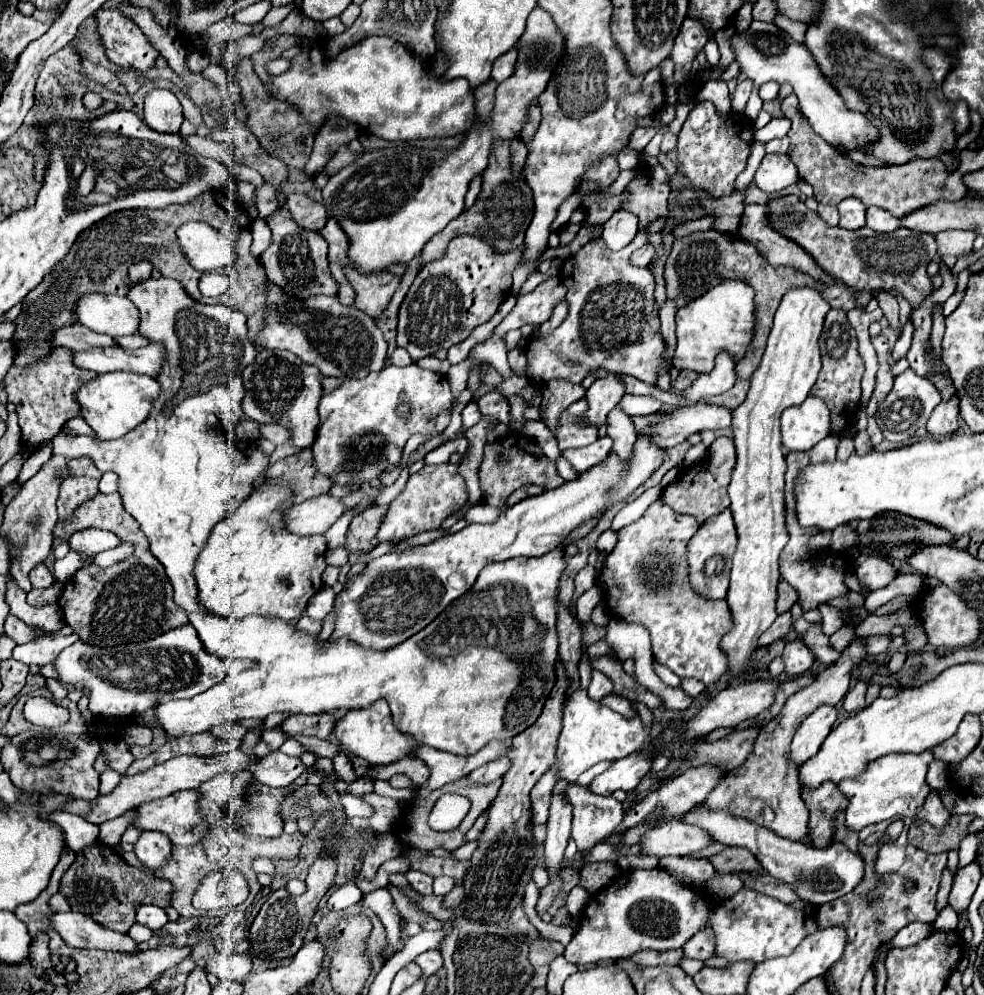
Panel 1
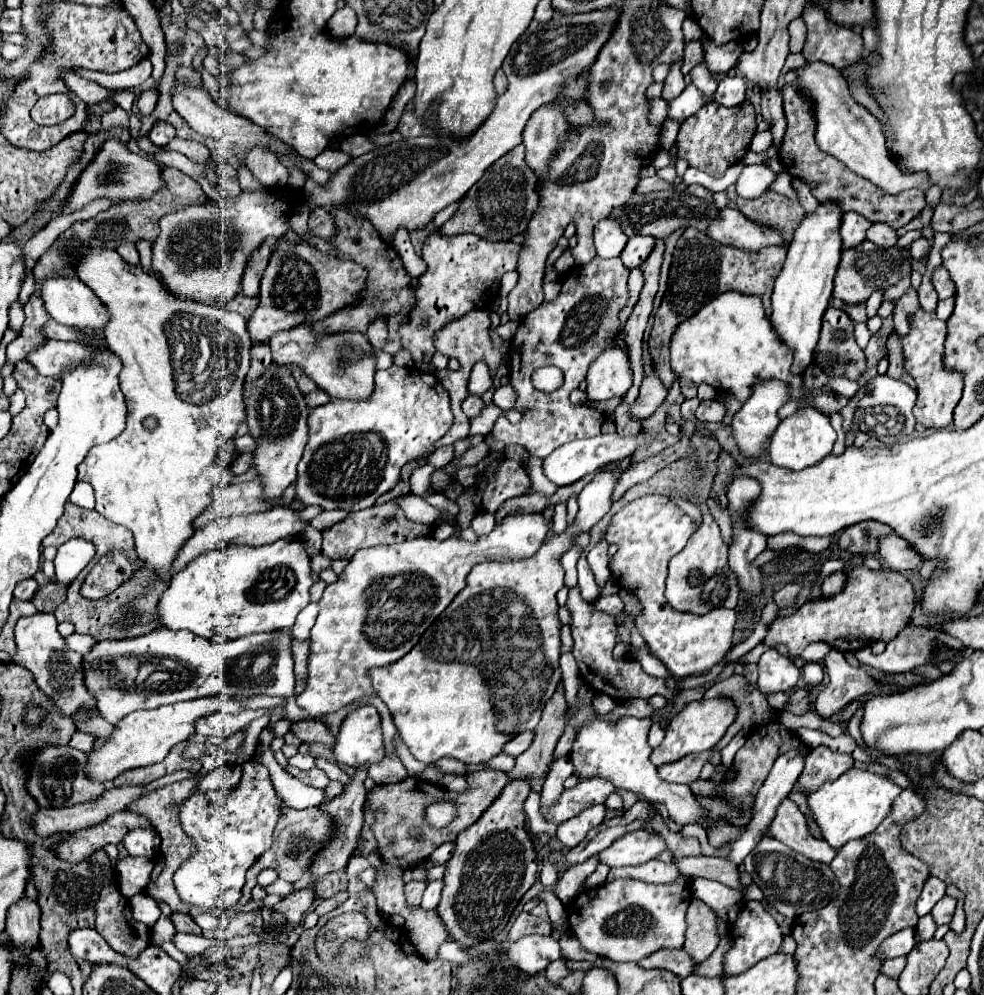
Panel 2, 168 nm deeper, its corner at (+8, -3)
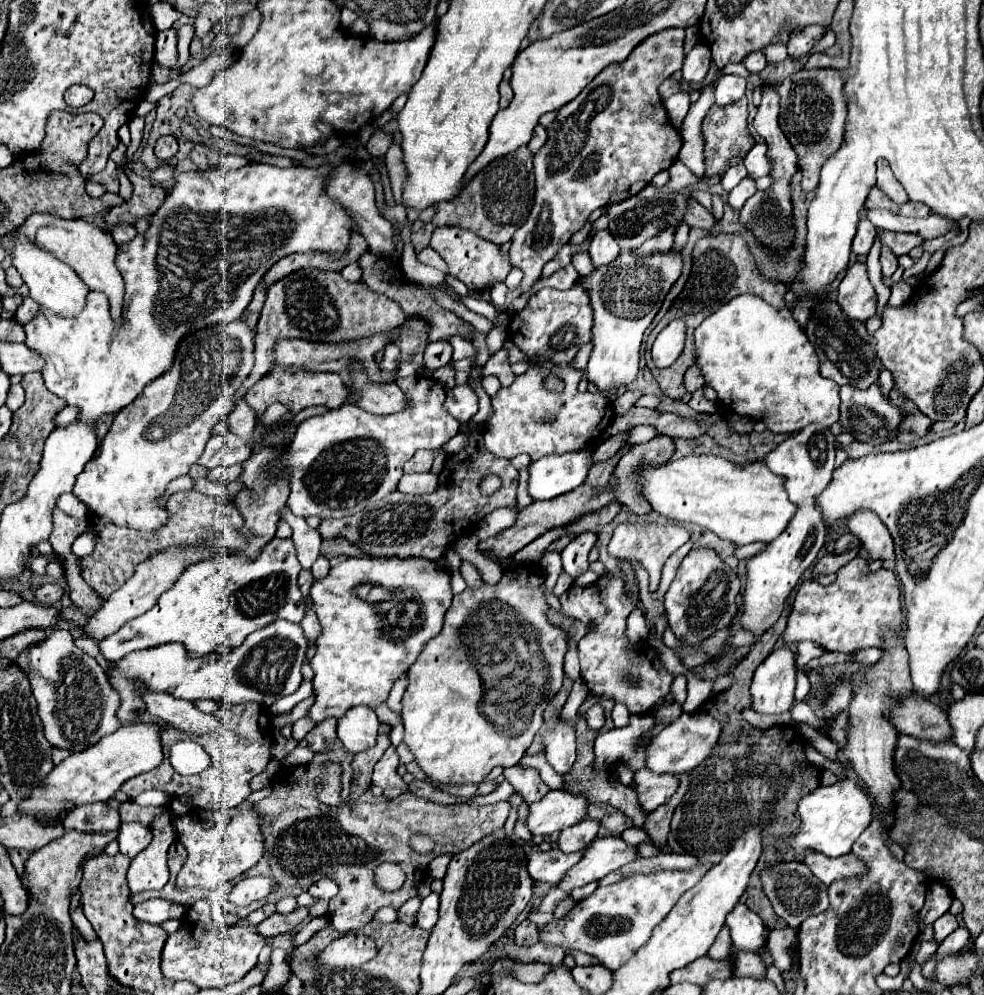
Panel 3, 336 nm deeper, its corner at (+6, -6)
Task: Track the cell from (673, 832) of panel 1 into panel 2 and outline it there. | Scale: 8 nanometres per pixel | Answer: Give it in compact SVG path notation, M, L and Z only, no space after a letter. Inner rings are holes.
M636 830L618 838L610 848L600 852L600 862L608 866L640 866L654 860L666 850L664 838L654 830Z

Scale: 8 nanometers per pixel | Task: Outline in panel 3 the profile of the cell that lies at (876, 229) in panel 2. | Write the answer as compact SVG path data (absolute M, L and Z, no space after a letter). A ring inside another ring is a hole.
M882 247L880 263L882 263L882 275L884 275L884 277L892 277L892 275L894 275L894 271L898 269L896 255L894 255L890 249L886 249L886 247Z

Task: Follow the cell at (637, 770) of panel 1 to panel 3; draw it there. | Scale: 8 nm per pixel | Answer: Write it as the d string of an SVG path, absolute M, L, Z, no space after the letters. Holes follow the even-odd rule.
M550 791L542 801L530 805L526 827L532 835L552 835L554 831L562 831L582 821L586 809L586 797L570 795L566 791Z

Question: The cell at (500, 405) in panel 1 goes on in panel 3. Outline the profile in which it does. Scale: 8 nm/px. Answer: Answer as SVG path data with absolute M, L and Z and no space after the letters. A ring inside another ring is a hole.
M462 385L462 387L454 387L454 389L446 389L446 401L444 401L444 409L458 419L460 423L470 421L476 411L478 411L478 397L472 391L470 385Z

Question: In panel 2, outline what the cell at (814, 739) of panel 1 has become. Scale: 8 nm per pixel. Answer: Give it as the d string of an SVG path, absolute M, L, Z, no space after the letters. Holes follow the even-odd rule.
M806 746L806 750L802 752L802 750L788 750L788 752L784 752L784 754L780 754L778 756L778 760L774 762L774 768L772 768L772 772L770 772L770 776L766 778L766 782L764 782L764 786L758 790L758 798L756 798L756 812L752 814L752 820L750 820L750 824L746 826L746 830L744 830L744 834L742 836L738 836L736 838L736 842L732 842L730 844L730 848L732 848L732 852L730 852L730 860L734 860L738 866L744 862L744 858L752 852L752 848L758 844L758 840L766 834L766 828L768 828L768 824L772 822L772 818L774 818L774 812L776 812L776 806L780 804L780 800L782 798L786 798L788 794L790 794L790 790L792 790L792 786L796 784L796 780L798 780L798 776L802 774L802 770L804 770L804 762L806 762L806 756L808 756L808 746Z

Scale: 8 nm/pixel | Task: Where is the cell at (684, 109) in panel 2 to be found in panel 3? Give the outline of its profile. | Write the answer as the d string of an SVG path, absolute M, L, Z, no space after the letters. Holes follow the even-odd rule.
M722 75L716 83L714 97L718 105L730 105L730 101L738 101L744 95L746 79L738 75Z

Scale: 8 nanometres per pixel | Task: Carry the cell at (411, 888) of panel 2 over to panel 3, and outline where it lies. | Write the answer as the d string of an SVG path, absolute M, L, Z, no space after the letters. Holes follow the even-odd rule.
M420 897L408 899L400 909L398 909L398 921L402 923L416 923L416 913L420 909Z

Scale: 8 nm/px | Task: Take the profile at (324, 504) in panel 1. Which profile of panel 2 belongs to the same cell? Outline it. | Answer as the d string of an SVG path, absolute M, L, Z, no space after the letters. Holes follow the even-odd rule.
M276 506L272 510L260 512L260 514L250 514L250 516L234 516L234 518L222 518L216 520L200 530L194 532L192 538L186 540L186 544L182 546L182 550L178 552L172 572L182 570L190 560L194 560L198 554L214 550L214 548L224 548L228 544L248 544L248 546L262 546L262 544L272 544L276 540L282 538L294 538L300 536L304 532L304 528L308 526L308 522L302 522L298 518L298 510L292 510L290 506Z

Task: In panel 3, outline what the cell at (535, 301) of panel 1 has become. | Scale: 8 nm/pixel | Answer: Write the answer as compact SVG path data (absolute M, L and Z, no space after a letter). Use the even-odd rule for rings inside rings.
M666 29L648 37L630 53L622 65L606 67L582 93L572 99L568 105L560 107L556 121L546 127L548 139L542 149L534 155L534 173L536 173L536 193L534 205L522 227L516 229L512 237L512 247L508 251L510 263L524 271L520 283L522 293L530 291L532 285L540 279L542 267L554 259L562 245L584 227L590 213L598 207L606 207L618 201L624 201L640 193L656 173L668 169L682 147L682 137L678 129L668 125L668 115L664 109L658 85L668 79L672 73L680 71L684 61L684 29Z

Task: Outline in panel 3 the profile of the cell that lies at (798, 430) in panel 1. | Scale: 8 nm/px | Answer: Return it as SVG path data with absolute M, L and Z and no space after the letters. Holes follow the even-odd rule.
M808 425L796 435L782 441L766 457L766 465L772 473L784 477L784 487L790 501L796 505L796 513L790 525L780 537L766 543L766 547L746 561L746 585L744 585L744 611L740 625L744 631L762 637L782 615L784 603L792 589L800 583L806 569L816 561L818 551L826 541L826 523L822 521L822 509L818 509L818 493L832 481L836 455L836 439L824 425Z

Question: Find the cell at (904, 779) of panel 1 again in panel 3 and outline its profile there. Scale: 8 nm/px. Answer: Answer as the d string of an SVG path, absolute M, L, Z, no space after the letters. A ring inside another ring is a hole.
M846 777L844 781L838 781L830 787L818 785L812 793L802 797L802 801L798 803L800 829L792 837L784 841L776 841L774 847L780 853L786 849L792 849L794 861L798 863L804 863L804 855L808 849L824 853L826 857L846 855L852 851L852 845L860 837L860 833L870 825L872 813L874 813L872 797L866 793L866 789L856 779Z

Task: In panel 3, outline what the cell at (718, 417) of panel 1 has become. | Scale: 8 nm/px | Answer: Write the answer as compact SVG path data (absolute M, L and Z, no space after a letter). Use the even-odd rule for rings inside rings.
M590 451L546 455L528 465L528 495L534 501L548 501L584 483L590 465Z

